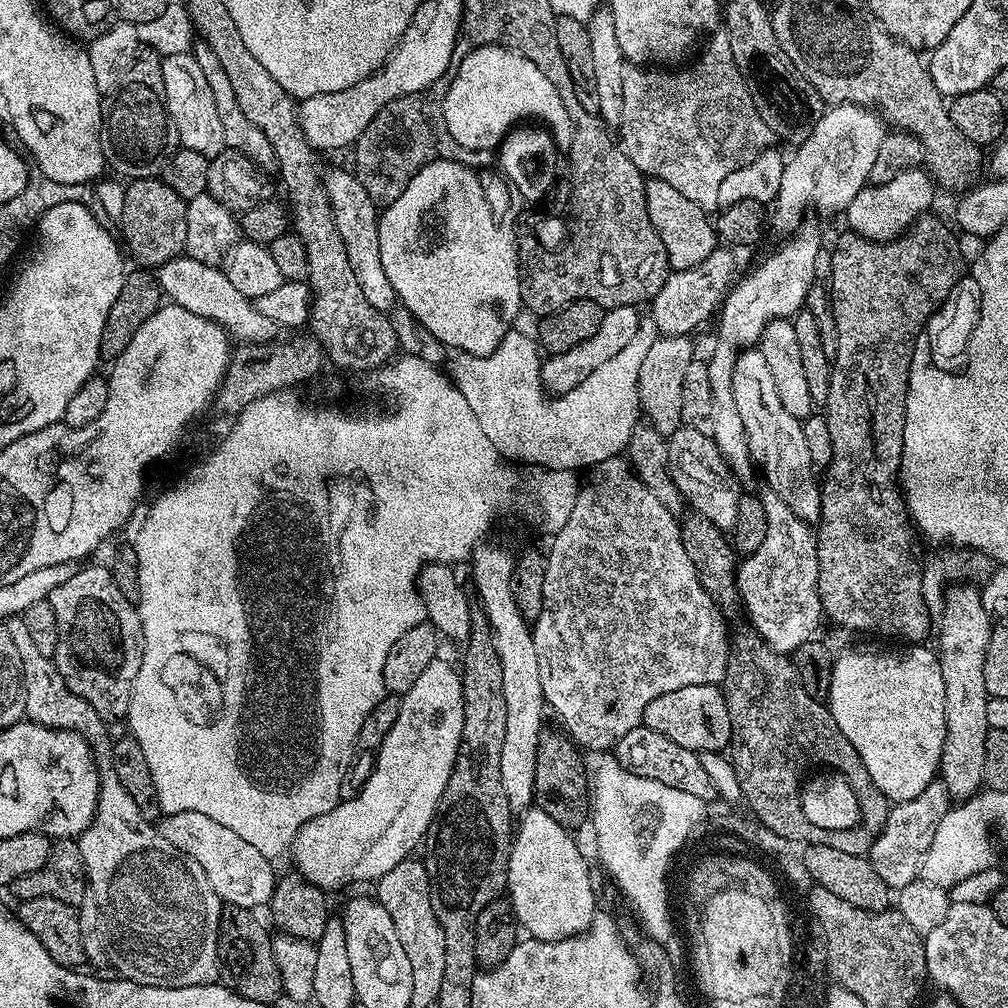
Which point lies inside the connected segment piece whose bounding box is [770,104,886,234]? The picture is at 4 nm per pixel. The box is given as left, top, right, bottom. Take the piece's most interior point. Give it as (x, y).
(827, 171)

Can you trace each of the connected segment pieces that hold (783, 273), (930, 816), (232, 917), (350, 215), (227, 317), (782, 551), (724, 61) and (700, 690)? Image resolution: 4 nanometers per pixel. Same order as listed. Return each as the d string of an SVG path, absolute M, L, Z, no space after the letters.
M801 227L777 252L772 252L749 276L743 276L735 283L735 286L724 297L723 305L718 313L720 320L720 341L716 344L716 349L712 352L712 357L707 357L706 363L710 374L710 388L712 390L712 413L714 414L714 430L712 436L716 441L718 450L724 455L724 461L728 463L732 473L736 475L737 481L757 479L758 468L752 462L750 446L746 442L746 430L742 426L742 417L738 414L738 406L734 406L734 390L732 389L732 379L734 378L734 366L738 355L736 344L740 346L756 346L760 343L760 336L766 330L766 326L775 320L786 320L795 317L796 313L805 307L808 292L812 284L816 282L815 259L822 247L820 236L812 228Z
M939 778L932 780L930 786L926 786L922 794L918 794L918 798L902 800L889 807L888 818L867 855L878 878L886 882L889 890L905 888L910 886L910 882L918 879L922 858L926 858L926 850L930 850L930 842L934 842L934 834L942 830L949 807L948 791L943 780Z
M227 905L220 916L219 958L221 983L224 987L252 1002L262 1002L272 1006L283 995L281 974L274 961L272 936L255 917L253 911Z
M332 168L329 172L327 169L322 176L330 210L334 216L334 226L338 226L338 235L346 246L350 267L358 277L362 294L366 294L366 302L370 302L374 310L388 314L393 311L392 306L395 307L398 301L394 286L390 286L390 278L386 278L386 270L382 267L382 250L378 250L378 206L370 198L370 194L366 194L366 186L358 182L355 171L345 168Z
M181 254L158 269L158 279L161 293L171 303L182 306L182 310L188 310L190 314L198 314L198 318L206 318L222 326L233 341L267 344L281 335L282 329L274 322L270 322L270 318L266 318L266 314L262 314L246 294L241 294L230 283L230 278L224 273L223 267Z
M769 484L759 485L758 495L762 506L766 506L768 525L766 526L766 542L754 550L752 556L743 557L739 561L736 570L736 589L740 591L742 608L748 611L752 619L751 627L756 635L761 636L775 652L791 654L796 651L802 642L813 639L817 635L816 627L822 621L822 609L820 606L820 595L818 594L818 554L816 553L816 537L809 521L800 520L782 502L778 494Z
M716 30L707 37L706 43L708 45L705 46L704 53L689 68L684 68L681 72L653 70L651 67L633 63L629 63L625 67L622 74L622 118L618 125L618 143L623 148L626 158L630 158L630 162L634 162L634 166L638 166L638 170L644 173L645 177L655 177L655 179L662 182L670 182L670 186L674 186L674 190L678 190L678 194L684 195L685 198L690 198L690 202L694 202L694 206L712 210L717 207L718 186L722 182L722 178L726 178L726 174L734 174L734 170L752 163L765 150L771 149L774 137L770 126L766 126L766 122L762 122L762 118L750 98L750 90L734 62L734 54L730 50L730 38L724 31Z
M715 684L682 686L654 698L654 702L646 706L642 724L658 734L666 734L670 742L678 742L678 746L697 754L704 751L723 753L732 743L730 710L723 691Z

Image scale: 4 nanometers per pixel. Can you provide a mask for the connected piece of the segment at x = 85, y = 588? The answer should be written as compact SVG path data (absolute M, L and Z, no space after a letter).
M108 566L102 568L83 568L75 572L58 590L51 594L54 606L54 618L58 618L58 646L54 657L56 668L60 671L70 690L78 694L78 698L86 698L94 710L105 718L111 716L127 717L132 683L138 674L138 666L142 666L142 650L144 649L144 635L140 629L140 614L137 605L128 600L118 590L111 570Z

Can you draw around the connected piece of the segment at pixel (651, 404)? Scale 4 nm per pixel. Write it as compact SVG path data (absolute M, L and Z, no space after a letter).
M660 336L650 346L642 367L638 370L638 398L643 419L654 426L665 438L684 424L682 414L682 381L686 366L694 359L688 336Z

